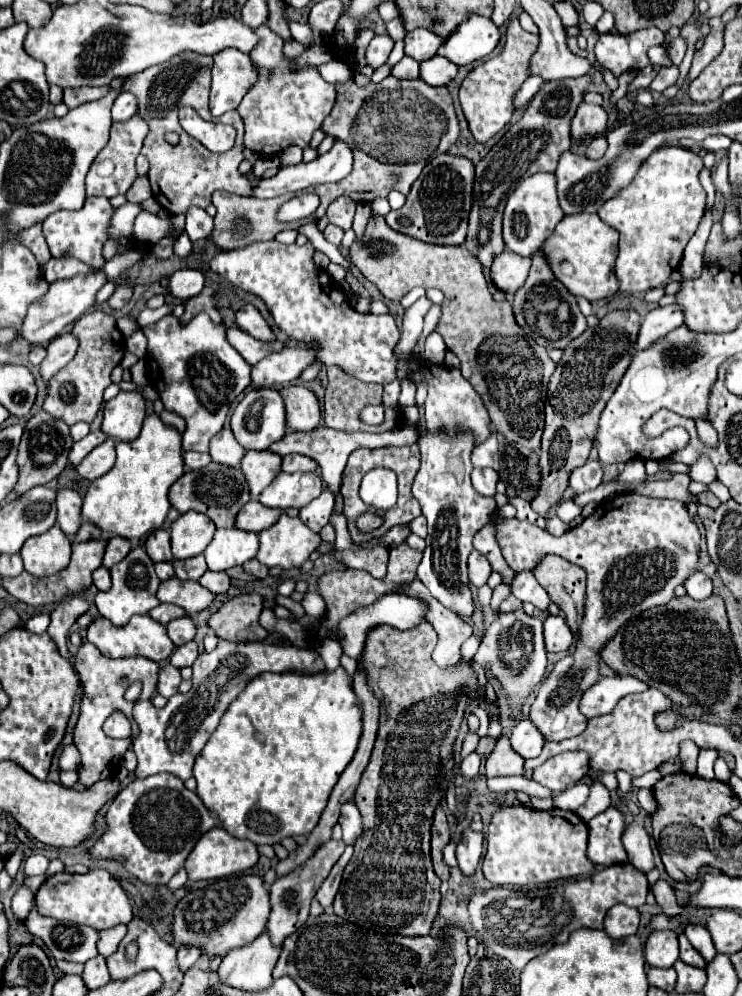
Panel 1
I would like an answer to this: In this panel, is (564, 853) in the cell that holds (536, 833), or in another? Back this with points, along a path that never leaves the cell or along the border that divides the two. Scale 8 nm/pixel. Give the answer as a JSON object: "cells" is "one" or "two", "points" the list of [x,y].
{"cells":"one","points":[[550,845]]}

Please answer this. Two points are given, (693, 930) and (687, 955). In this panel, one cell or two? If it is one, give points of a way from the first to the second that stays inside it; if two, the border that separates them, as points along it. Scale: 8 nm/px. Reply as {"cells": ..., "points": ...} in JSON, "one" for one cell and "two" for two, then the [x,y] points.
{"cells":"two","points":[[684,933],[693,945],[693,948],[699,952],[700,957],[703,957],[706,963]]}

